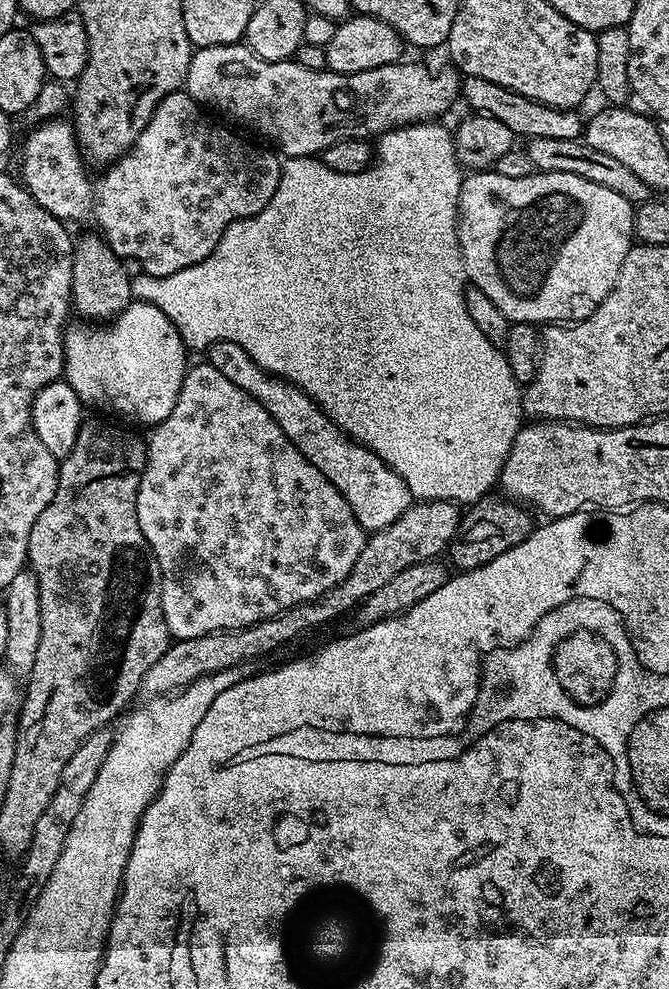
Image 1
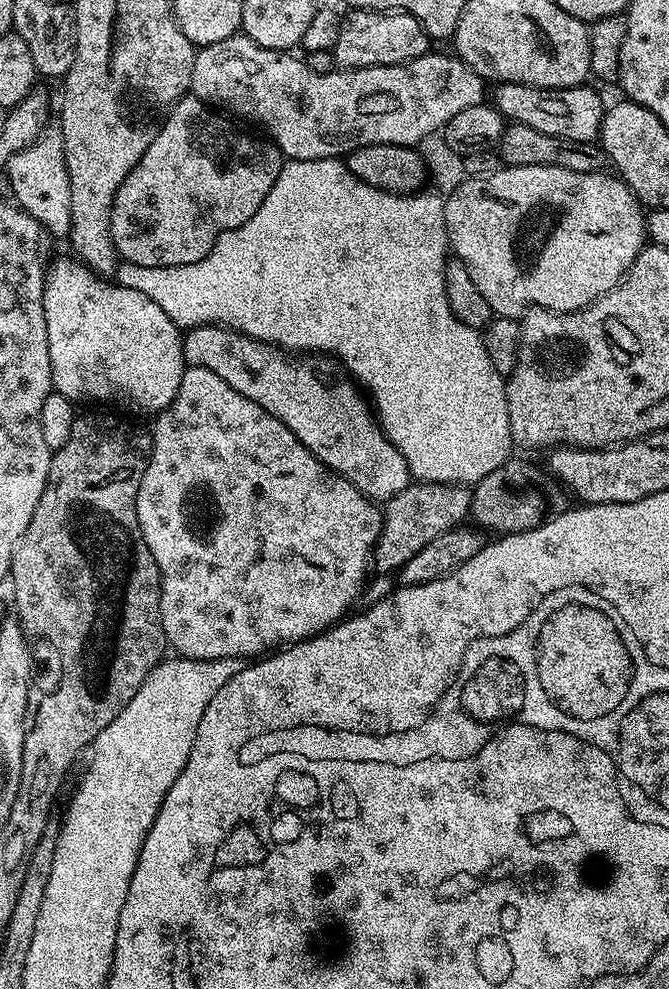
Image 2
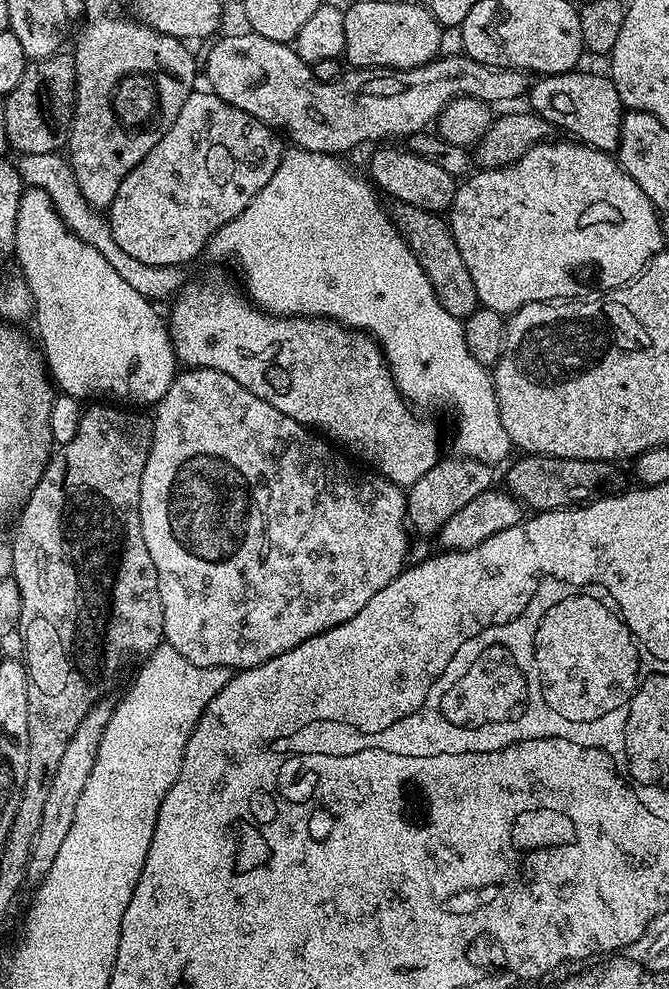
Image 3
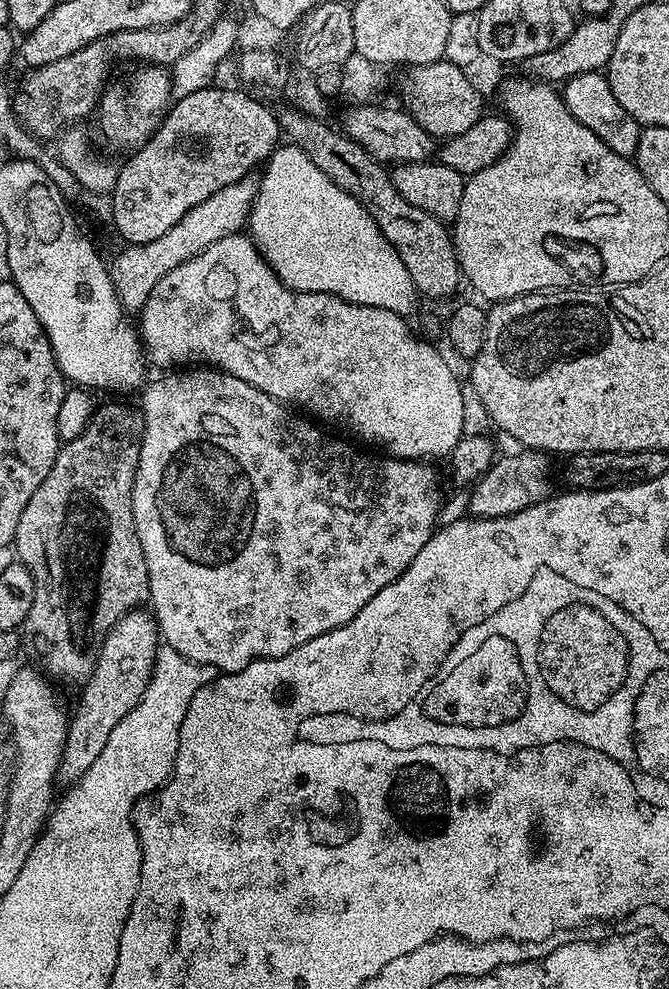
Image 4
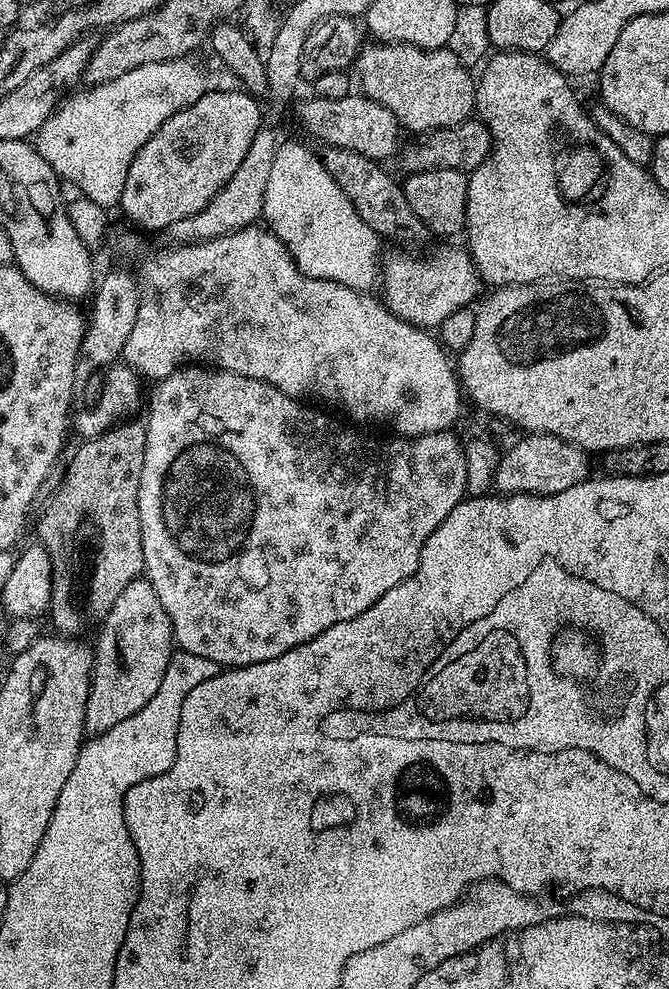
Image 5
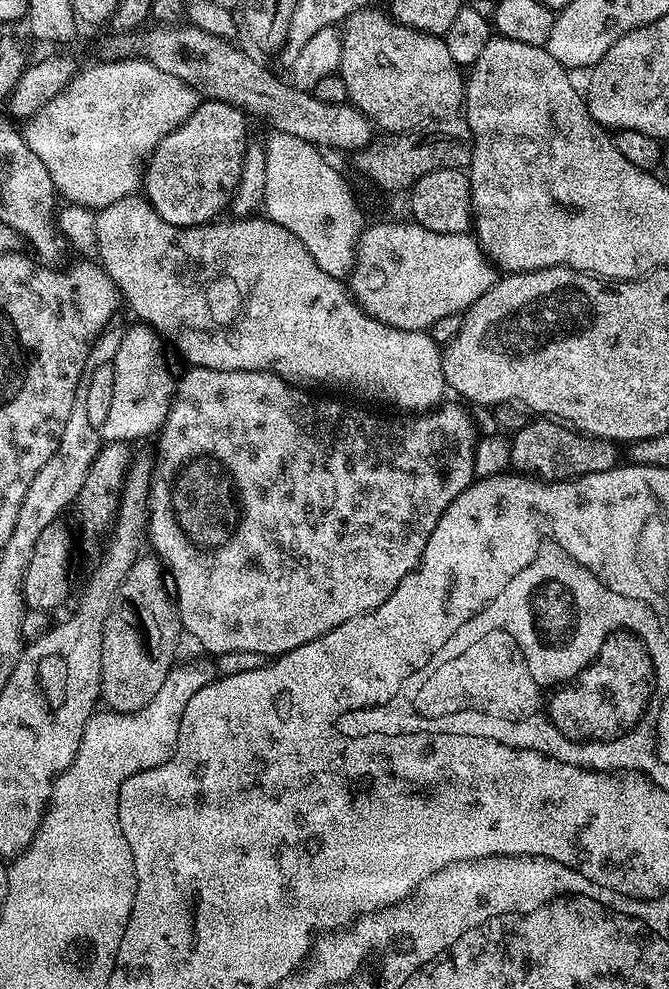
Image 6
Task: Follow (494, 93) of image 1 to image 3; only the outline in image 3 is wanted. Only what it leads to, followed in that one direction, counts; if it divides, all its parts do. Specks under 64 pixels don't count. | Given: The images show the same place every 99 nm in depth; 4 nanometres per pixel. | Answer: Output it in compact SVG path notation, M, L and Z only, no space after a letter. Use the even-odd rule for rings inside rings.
M580 71L541 75L540 81L536 80L527 91L527 107L553 129L561 128L564 134L579 143L588 144L600 152L615 153L620 144L620 127L626 111L624 103L620 100L611 75L599 76L596 72Z

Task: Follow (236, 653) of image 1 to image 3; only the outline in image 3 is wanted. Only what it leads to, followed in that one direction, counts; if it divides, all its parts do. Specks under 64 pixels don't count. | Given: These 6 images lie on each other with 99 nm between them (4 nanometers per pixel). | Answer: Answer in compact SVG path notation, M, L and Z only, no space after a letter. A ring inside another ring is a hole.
M446 456L438 460L418 482L407 489L408 520L415 533L416 531L422 534L432 533L432 535L437 533L450 520L451 515L462 510L471 499L493 485L495 471L491 465L472 457L453 457Z

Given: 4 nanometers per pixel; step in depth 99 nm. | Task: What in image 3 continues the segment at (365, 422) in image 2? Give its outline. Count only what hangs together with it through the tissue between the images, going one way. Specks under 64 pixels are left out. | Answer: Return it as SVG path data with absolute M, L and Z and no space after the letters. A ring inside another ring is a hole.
M216 276L213 280L200 280L197 284L185 283L171 301L172 313L166 316L168 337L181 365L230 374L238 386L246 386L246 390L250 390L250 394L258 394L262 402L270 402L270 406L282 410L282 414L290 414L294 422L326 434L329 441L345 444L340 446L349 453L357 452L365 460L365 465L405 490L435 466L442 456L435 426L415 416L417 413L398 390L380 345L367 332L345 328L331 318L273 316L271 312L256 307L237 288L230 281Z

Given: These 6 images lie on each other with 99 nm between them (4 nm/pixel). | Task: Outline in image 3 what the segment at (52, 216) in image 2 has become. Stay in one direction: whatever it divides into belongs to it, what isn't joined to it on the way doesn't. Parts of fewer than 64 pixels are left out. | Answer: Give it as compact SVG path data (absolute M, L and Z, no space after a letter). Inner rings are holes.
M59 153L42 155L23 155L18 162L21 181L33 188L40 188L50 194L51 201L54 202L55 209L63 222L80 240L90 246L94 246L100 254L104 252L122 252L122 246L118 245L113 236L111 223L97 209L92 208L86 198L82 195L82 190L78 187L77 176L72 170L72 165Z

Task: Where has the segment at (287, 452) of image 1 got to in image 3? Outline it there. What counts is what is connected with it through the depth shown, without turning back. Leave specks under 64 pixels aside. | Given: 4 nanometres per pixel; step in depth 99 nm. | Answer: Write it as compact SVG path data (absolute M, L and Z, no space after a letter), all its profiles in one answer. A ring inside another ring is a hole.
M209 368L181 371L170 382L164 397L154 405L154 412L156 416L151 417L152 445L140 483L142 538L146 538L146 550L150 550L150 558L154 558L154 570L158 570L164 640L174 646L182 658L194 662L194 666L239 670L253 668L278 654L286 654L286 650L294 650L294 646L334 626L342 626L342 622L350 622L350 618L354 618L354 614L358 614L358 610L362 610L362 606L366 606L366 602L370 602L370 598L374 598L382 586L390 586L390 582L394 582L394 578L398 578L398 574L409 563L410 525L405 489L375 471L355 468L347 460L349 457L333 447L323 435L317 434L306 424L294 422L290 414L282 414L282 410L270 406L270 402L262 402L258 394L250 394L246 386L238 386L230 374Z

